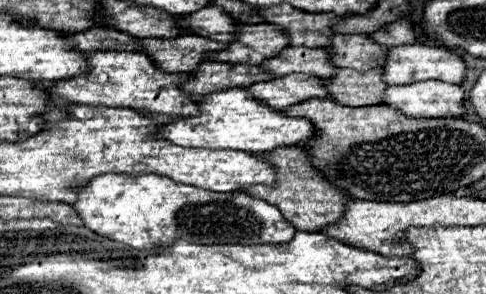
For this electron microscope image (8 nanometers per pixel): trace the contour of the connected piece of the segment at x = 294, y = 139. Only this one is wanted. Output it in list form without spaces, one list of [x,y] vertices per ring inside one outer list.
[[[231,88],[215,94],[207,94],[197,102],[201,114],[185,120],[177,120],[159,130],[161,138],[167,138],[179,146],[195,146],[195,148],[229,148],[243,150],[249,154],[265,154],[281,146],[303,146],[311,138],[315,138],[315,126],[307,118],[291,118],[281,114],[247,90]]]

